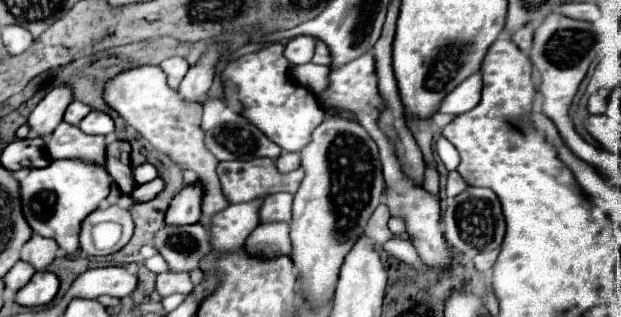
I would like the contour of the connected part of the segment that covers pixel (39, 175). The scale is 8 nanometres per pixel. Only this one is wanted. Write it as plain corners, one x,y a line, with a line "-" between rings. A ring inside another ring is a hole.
59,159
43,169
31,169
29,175
19,181
21,209
33,233
55,239
61,255
73,255
79,249
83,219
101,205
101,201
109,195
109,187
111,175
103,167
87,165
87,161

